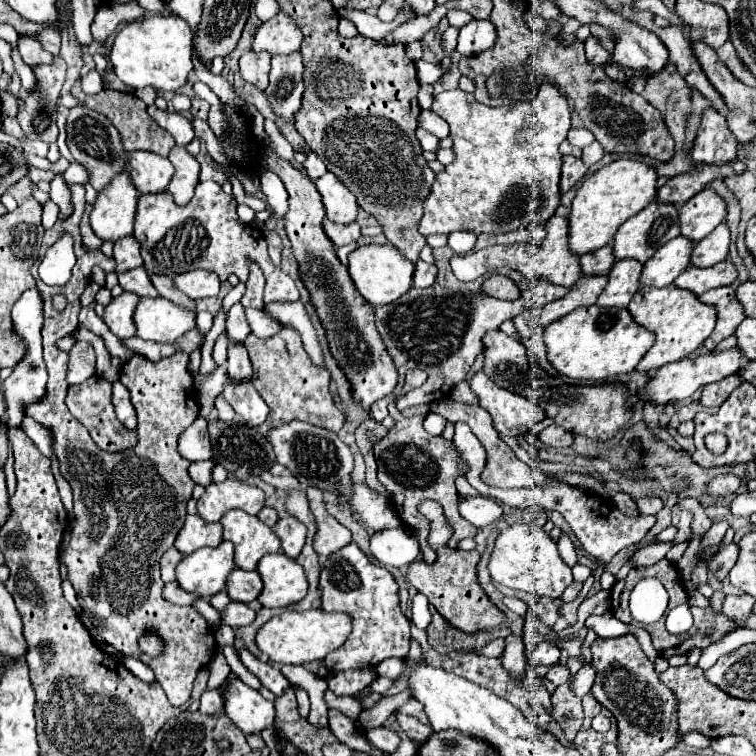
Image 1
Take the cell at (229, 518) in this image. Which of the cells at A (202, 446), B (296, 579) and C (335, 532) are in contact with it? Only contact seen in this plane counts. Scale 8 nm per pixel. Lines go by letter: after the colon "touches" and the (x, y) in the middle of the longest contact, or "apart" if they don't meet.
A: apart
B: touches (263, 556)
C: apart

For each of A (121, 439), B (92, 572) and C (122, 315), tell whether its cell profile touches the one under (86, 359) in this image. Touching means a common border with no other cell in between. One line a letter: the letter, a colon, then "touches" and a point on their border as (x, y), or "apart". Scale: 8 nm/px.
A: touches (87, 378)
B: touches (67, 368)
C: apart

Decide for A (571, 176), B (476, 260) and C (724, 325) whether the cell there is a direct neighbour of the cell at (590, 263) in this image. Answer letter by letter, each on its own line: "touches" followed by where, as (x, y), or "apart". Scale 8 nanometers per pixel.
A: apart
B: touches (579, 266)
C: apart

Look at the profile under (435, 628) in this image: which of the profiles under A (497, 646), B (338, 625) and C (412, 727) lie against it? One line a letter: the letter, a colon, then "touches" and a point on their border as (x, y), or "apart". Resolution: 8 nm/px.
A: touches (481, 646)
B: apart
C: apart

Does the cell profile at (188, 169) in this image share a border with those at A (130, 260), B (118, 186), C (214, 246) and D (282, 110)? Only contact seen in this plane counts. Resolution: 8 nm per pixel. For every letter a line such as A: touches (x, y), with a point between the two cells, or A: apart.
A: apart
B: apart
C: touches (188, 201)
D: apart

